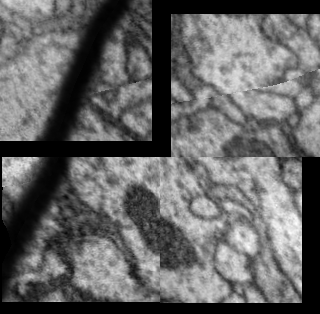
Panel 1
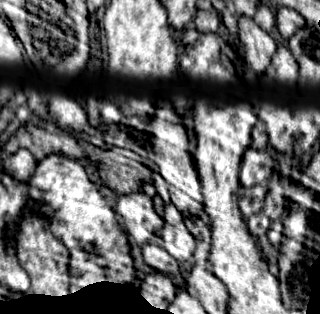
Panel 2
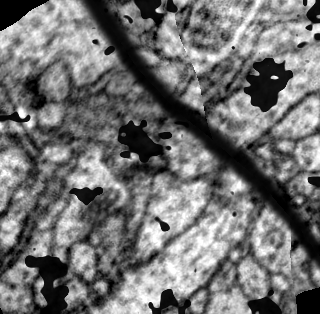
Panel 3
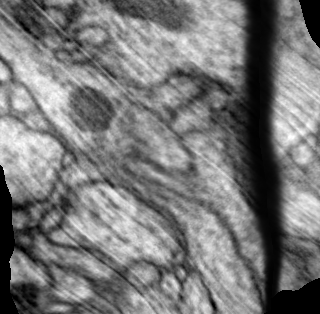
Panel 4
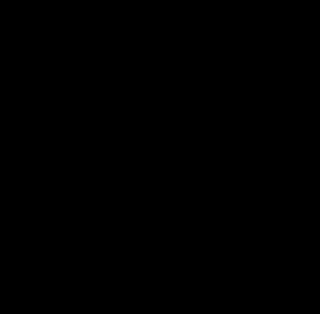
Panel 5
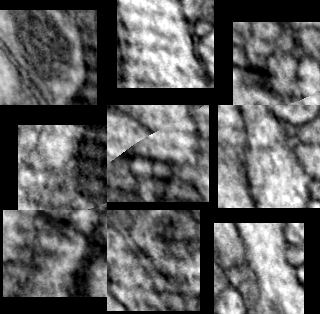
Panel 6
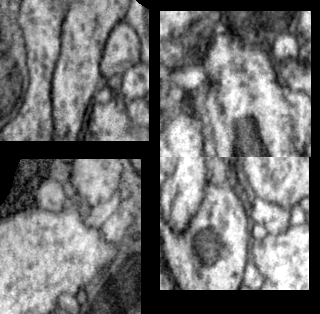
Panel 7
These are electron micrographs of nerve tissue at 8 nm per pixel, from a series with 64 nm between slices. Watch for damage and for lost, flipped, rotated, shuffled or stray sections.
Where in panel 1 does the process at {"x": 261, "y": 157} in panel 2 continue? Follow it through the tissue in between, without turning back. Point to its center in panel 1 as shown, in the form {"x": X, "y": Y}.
{"x": 295, "y": 171}

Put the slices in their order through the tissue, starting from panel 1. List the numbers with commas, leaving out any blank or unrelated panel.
1, 4, 7, 3, 6, 2

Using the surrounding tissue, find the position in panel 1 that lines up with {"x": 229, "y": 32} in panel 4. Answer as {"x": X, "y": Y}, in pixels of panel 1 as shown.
{"x": 103, "y": 175}

